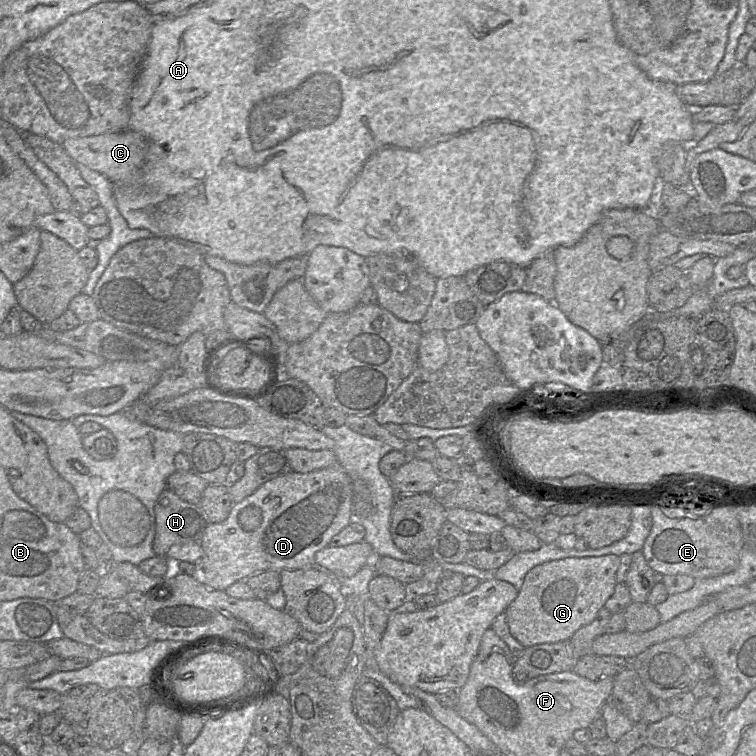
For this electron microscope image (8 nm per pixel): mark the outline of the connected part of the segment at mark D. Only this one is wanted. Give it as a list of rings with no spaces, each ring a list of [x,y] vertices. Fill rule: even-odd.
[[[335,463],[324,469],[304,474],[291,471],[286,475],[270,480],[258,488],[252,495],[246,497],[239,503],[234,504],[226,520],[221,523],[208,524],[200,541],[203,549],[203,556],[194,563],[197,569],[196,576],[193,577],[197,577],[211,589],[225,591],[234,583],[246,581],[248,577],[254,574],[317,567],[315,565],[315,554],[327,547],[331,539],[352,522],[352,500],[353,481],[346,470],[339,463]]]

